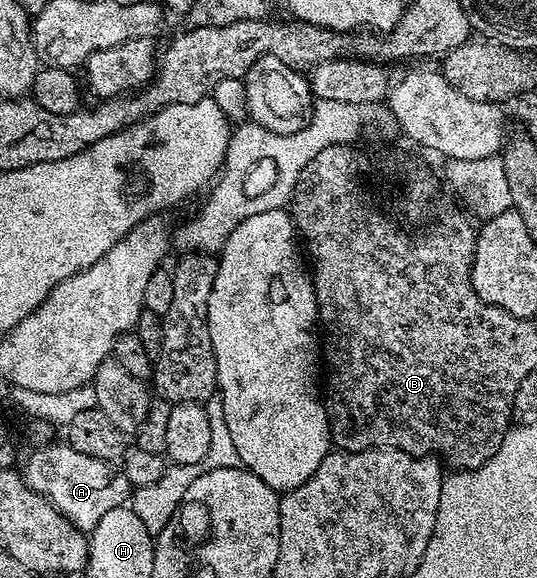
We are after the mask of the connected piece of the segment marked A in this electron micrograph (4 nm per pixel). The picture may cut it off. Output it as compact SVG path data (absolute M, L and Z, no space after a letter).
M65 442L36 449L27 458L26 465L20 468L20 475L33 492L49 500L66 519L83 530L93 530L96 522L108 514L108 510L123 507L132 492L128 477L113 463L88 458L88 454L72 450Z

